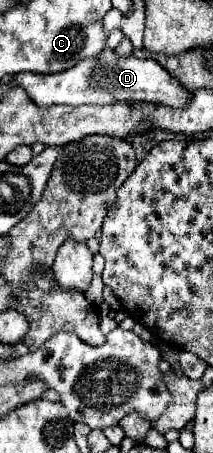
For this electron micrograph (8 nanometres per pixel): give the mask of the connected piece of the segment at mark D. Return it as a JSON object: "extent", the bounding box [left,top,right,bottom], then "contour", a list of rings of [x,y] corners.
{"extent":[16,50,190,106],"contour":[[[102,50],[94,58],[86,58],[72,66],[70,70],[58,74],[18,74],[16,84],[22,86],[28,96],[38,106],[54,106],[54,104],[68,104],[68,106],[82,106],[82,104],[116,104],[116,102],[152,102],[152,104],[168,104],[168,106],[184,106],[190,98],[178,80],[174,80],[156,60],[152,58],[136,58],[128,56],[122,58],[114,50]]]}

